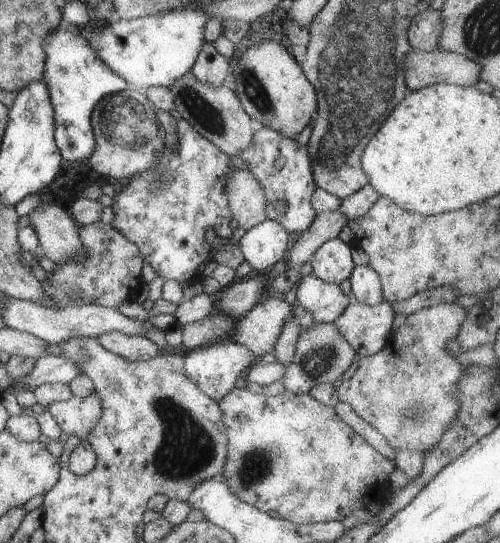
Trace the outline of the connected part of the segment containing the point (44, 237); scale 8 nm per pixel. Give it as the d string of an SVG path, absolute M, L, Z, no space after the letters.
M45 202L27 214L29 225L38 237L38 251L56 264L82 260L84 248L78 234L79 225L67 208Z

